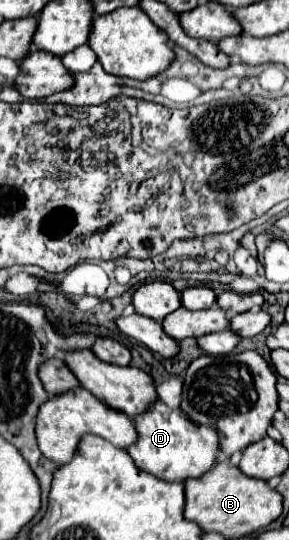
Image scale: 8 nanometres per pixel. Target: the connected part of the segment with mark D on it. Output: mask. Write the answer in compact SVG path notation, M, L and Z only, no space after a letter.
M157 399L147 413L141 413L133 421L139 439L127 449L127 453L141 471L147 471L163 481L183 483L187 479L203 477L217 463L217 455L221 451L217 431L189 421L181 409L169 409Z

